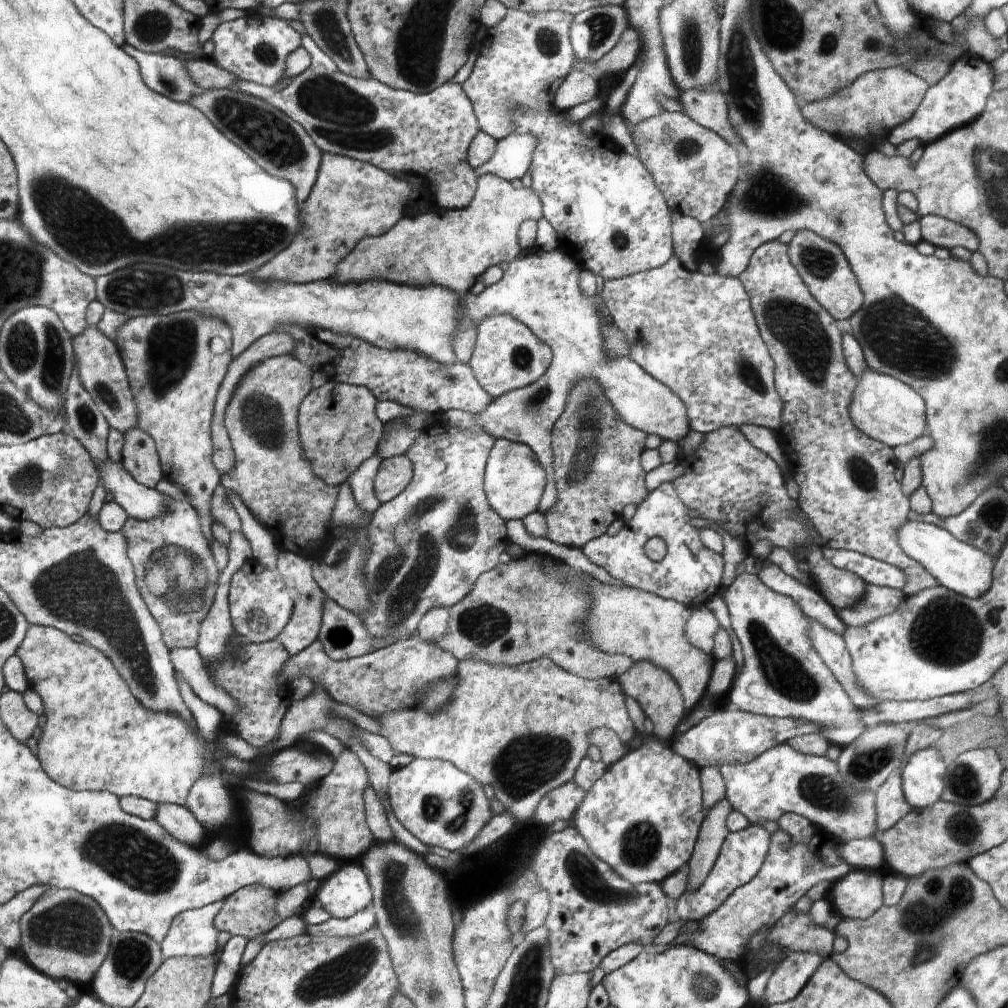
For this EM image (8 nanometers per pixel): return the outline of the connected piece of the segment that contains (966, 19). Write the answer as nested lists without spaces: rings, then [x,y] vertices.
[[[963,13],[952,20],[951,26],[960,37],[971,43],[976,54],[982,59],[994,62],[1003,54],[1002,50],[998,50],[998,38],[994,38],[986,30],[985,20],[982,20],[982,18],[966,16]]]

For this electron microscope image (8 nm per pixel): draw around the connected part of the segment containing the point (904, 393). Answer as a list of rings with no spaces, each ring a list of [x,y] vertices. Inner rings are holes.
[[[872,368],[864,370],[862,376],[856,376],[856,386],[854,386],[854,394],[852,394],[852,402],[848,404],[848,414],[852,424],[873,440],[882,442],[890,448],[894,449],[898,445],[908,444],[916,438],[920,438],[927,434],[927,424],[925,418],[924,400],[914,392],[910,386],[904,384],[899,379],[880,374]]]

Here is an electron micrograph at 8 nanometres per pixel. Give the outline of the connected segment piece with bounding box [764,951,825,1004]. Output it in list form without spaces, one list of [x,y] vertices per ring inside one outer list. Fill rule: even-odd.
[[[792,951],[770,976],[764,998],[770,1003],[784,1004],[796,998],[825,958],[816,952]]]

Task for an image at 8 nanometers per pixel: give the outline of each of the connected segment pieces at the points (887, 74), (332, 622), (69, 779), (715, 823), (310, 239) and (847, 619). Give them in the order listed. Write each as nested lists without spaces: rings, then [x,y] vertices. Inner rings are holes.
[[[904,66],[870,70],[828,98],[801,103],[800,112],[806,122],[838,137],[842,142],[849,144],[853,139],[862,140],[872,150],[875,143],[887,139],[898,124],[904,124],[912,118],[928,88],[926,80]]]
[[[327,599],[326,602],[324,602],[320,637],[317,641],[322,644],[324,651],[328,654],[328,658],[332,658],[334,661],[340,661],[349,660],[353,657],[362,657],[378,649],[386,648],[386,646],[394,644],[397,640],[400,640],[400,638],[375,642],[375,639],[368,634],[368,630],[364,628],[364,624],[362,624],[359,618],[354,616],[352,612],[341,608],[334,600]]]
[[[28,625],[28,633],[25,635],[24,641],[21,643],[20,649],[17,651],[16,656],[21,659],[21,662],[25,666],[25,675],[28,676],[30,688],[41,697],[41,702],[44,702],[44,708],[46,708],[46,714],[44,716],[44,724],[42,729],[42,736],[38,739],[38,756],[41,760],[41,766],[46,771],[46,774],[50,779],[54,779],[61,786],[68,787],[74,791],[90,791],[90,790],[108,790],[111,794],[116,794],[118,799],[124,798],[124,796],[136,796],[136,798],[142,798],[150,800],[155,804],[176,804],[178,806],[186,805],[186,798],[189,797],[191,790],[193,789],[194,782],[198,778],[202,778],[206,774],[206,762],[210,762],[214,766],[214,770],[220,774],[222,782],[226,784],[226,787],[232,788],[232,784],[238,784],[242,778],[253,778],[256,776],[258,779],[258,766],[255,761],[244,762],[240,758],[236,758],[232,752],[228,752],[220,740],[220,735],[216,734],[212,738],[212,742],[208,742],[200,731],[196,732],[197,728],[192,728],[188,722],[184,722],[178,714],[172,714],[172,712],[152,712],[152,710],[146,710],[142,706],[141,702],[138,702],[137,698],[134,698],[133,694],[130,694],[128,684],[121,678],[120,672],[113,666],[113,662],[108,656],[102,654],[100,650],[89,646],[85,642],[76,642],[72,640],[65,632],[58,631],[53,627],[46,627],[41,625]]]
[[[726,798],[714,804],[708,812],[706,819],[701,823],[700,837],[696,849],[688,863],[688,886],[686,891],[698,890],[714,867],[718,854],[729,836],[727,819],[732,812],[732,806]]]
[[[322,151],[321,172],[313,193],[301,205],[302,230],[298,230],[292,245],[251,275],[258,280],[278,280],[286,284],[308,284],[333,278],[336,264],[362,238],[386,234],[406,216],[410,192],[412,184],[408,180],[401,180],[368,162]]]
[[[866,583],[864,594],[858,604],[844,610],[836,609],[835,612],[846,627],[864,627],[882,616],[893,614],[903,600],[904,596],[900,589],[889,589]]]

